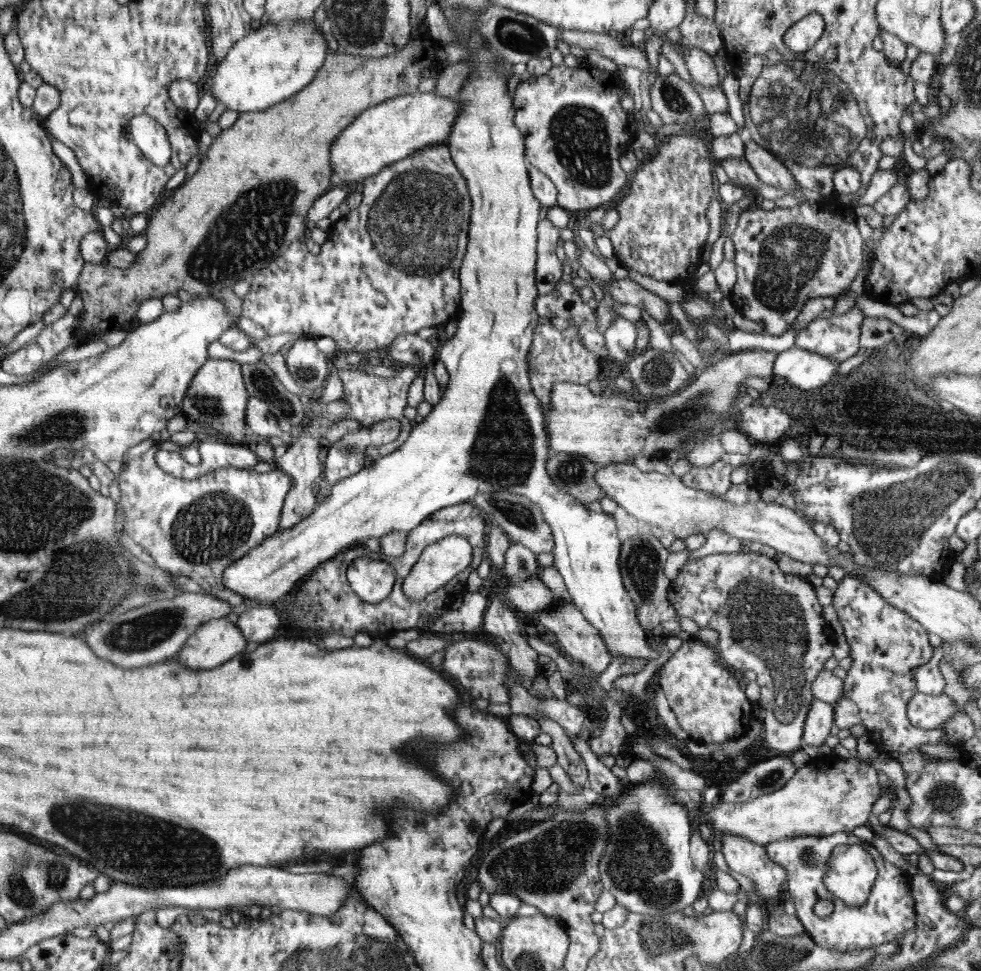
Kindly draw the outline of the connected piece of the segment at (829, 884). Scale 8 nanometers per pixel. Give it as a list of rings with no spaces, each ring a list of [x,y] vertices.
[[[840,845],[835,847],[827,865],[829,870],[823,878],[826,888],[848,906],[860,906],[866,902],[873,882],[877,877],[877,868],[872,855],[861,845]]]

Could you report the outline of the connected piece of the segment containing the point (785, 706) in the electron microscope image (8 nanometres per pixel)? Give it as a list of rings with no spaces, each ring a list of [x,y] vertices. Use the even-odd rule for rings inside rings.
[[[742,551],[718,553],[686,561],[671,581],[667,595],[680,616],[688,616],[702,629],[719,632],[717,650],[730,668],[750,669],[750,672],[757,673],[761,696],[755,708],[764,729],[765,745],[790,755],[800,750],[807,712],[814,700],[812,683],[823,671],[826,660],[833,656],[835,638],[823,617],[823,606],[816,599],[814,587],[807,578],[783,572],[776,559],[765,554]]]

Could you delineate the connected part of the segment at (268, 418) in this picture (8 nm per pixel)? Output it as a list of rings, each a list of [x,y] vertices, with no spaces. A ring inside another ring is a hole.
[[[256,397],[249,398],[248,421],[251,432],[258,434],[262,440],[272,436],[282,437],[284,442],[292,444],[296,440],[297,430],[282,432],[275,417],[266,402]]]

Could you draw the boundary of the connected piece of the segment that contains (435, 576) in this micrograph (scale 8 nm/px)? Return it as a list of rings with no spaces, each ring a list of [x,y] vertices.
[[[448,535],[446,538],[438,539],[436,543],[429,545],[424,551],[418,562],[413,566],[404,582],[404,593],[406,597],[418,602],[423,597],[427,597],[434,591],[438,591],[447,582],[450,582],[456,575],[464,572],[465,568],[472,560],[471,544],[458,535]]]

